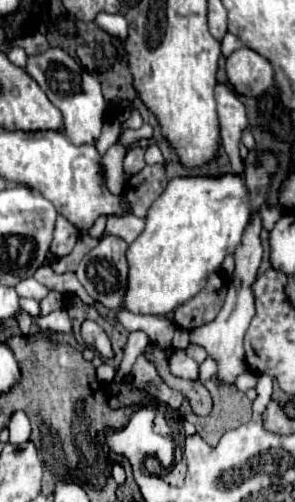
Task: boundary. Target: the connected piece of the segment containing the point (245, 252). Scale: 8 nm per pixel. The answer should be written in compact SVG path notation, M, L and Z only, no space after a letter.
M253 215L251 227L247 227L243 243L239 245L239 251L235 251L235 271L231 275L229 291L227 291L227 297L225 297L221 311L217 313L217 317L211 323L205 323L205 325L191 331L191 343L201 345L219 363L217 377L223 383L233 383L233 379L247 369L245 351L243 351L243 335L245 335L251 319L255 317L253 283L257 279L257 269L261 265L261 255L263 255L259 231L261 231L261 217Z

